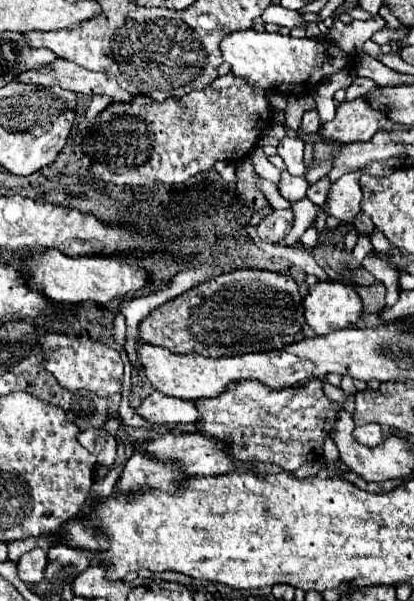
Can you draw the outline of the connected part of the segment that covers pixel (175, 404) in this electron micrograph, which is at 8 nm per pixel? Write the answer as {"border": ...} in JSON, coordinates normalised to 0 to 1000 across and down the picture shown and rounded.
{"border":[[[382,651],[362,654],[324,684],[367,707],[430,707],[430,704],[469,704],[478,697],[478,681],[469,681],[469,667],[440,667],[420,661],[401,661]]]}

